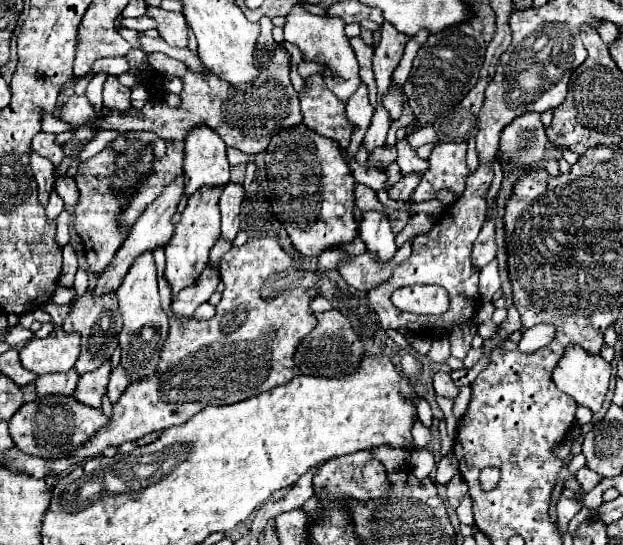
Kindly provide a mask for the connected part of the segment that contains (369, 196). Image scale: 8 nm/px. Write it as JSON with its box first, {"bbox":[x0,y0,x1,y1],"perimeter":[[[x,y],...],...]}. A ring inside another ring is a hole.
{"bbox":[354,184,384,212],"perimeter":[[[356,184],[354,196],[356,196],[356,208],[360,212],[364,212],[364,210],[384,210],[384,206],[380,204],[380,200],[376,198],[376,192],[370,190],[364,184]]]}

